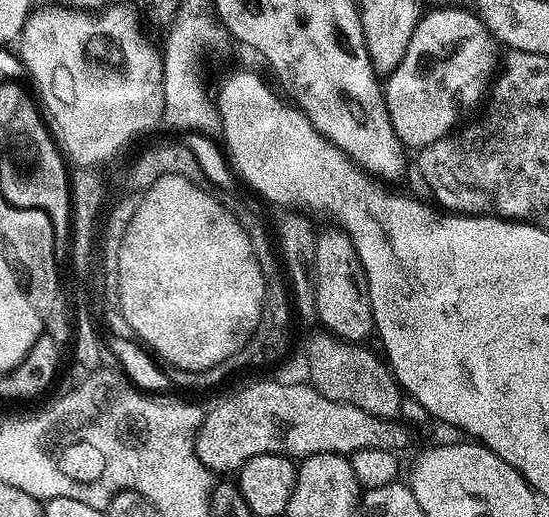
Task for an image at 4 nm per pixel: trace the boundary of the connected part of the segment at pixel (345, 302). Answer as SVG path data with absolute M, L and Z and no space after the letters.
M340 226L328 228L325 232L321 231L316 238L316 249L314 250L314 262L311 275L316 280L317 294L317 314L316 320L319 321L327 331L342 340L364 342L374 332L372 322L372 307L370 306L370 290L368 289L368 279L366 270L362 266L362 258L358 258L358 250L354 242L348 237L348 233Z

